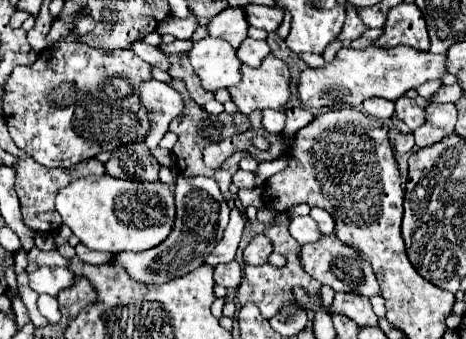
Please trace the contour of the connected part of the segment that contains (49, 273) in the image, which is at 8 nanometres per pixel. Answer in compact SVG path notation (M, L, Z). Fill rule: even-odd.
M42 266L36 272L30 274L30 288L38 294L50 294L58 296L58 292L70 288L76 284L76 274L70 272L70 268L48 268Z

